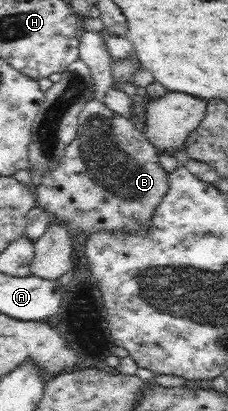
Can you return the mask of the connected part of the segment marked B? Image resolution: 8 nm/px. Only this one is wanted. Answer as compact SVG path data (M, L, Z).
M94 97L80 110L76 139L66 147L60 167L44 171L34 191L37 205L53 219L68 222L80 246L100 230L143 232L168 191L168 177L144 133Z

